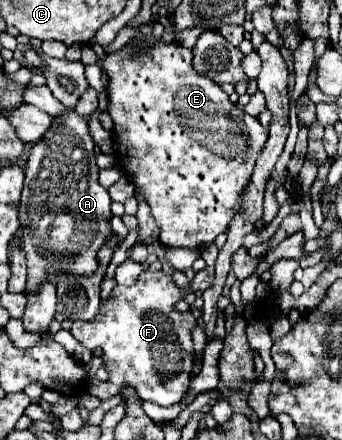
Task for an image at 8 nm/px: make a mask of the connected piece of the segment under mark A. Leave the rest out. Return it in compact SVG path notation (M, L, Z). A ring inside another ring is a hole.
M76 112L54 118L50 130L30 150L22 200L18 206L28 262L24 296L34 296L42 282L58 284L58 278L66 278L66 274L94 274L94 270L98 270L96 254L110 242L112 234L110 204L112 198L108 190L98 182L88 118L82 118Z

